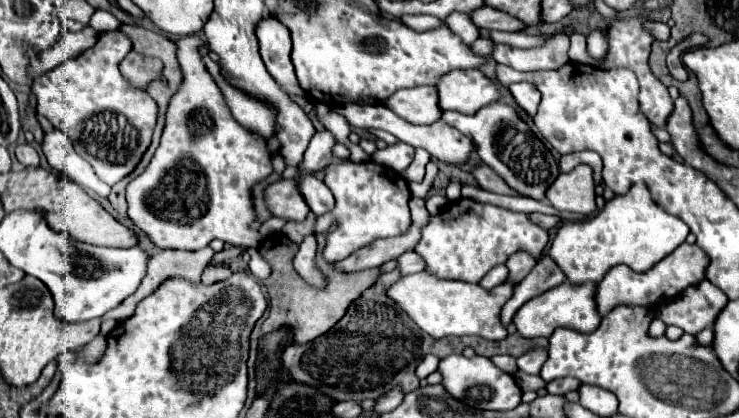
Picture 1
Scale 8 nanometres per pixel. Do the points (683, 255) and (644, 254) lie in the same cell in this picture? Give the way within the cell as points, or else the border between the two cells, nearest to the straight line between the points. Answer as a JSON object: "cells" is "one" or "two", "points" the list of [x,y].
{"cells":"two","points":[[619,266],[630,267],[635,273],[646,273],[646,270],[653,268],[660,260],[663,260],[668,254],[676,250],[680,244],[686,241]]}

